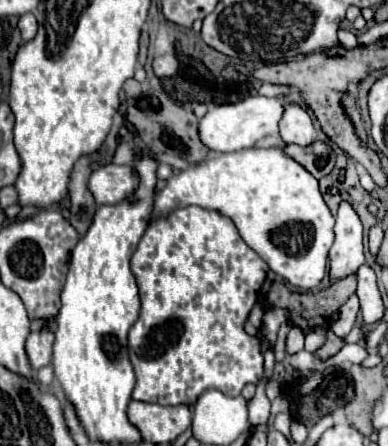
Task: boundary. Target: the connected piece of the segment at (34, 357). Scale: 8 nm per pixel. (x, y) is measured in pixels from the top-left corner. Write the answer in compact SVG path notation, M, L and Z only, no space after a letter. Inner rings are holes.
M41 328L39 332L31 332L25 346L31 370L37 372L39 368L51 364L53 356L53 334L47 328Z

